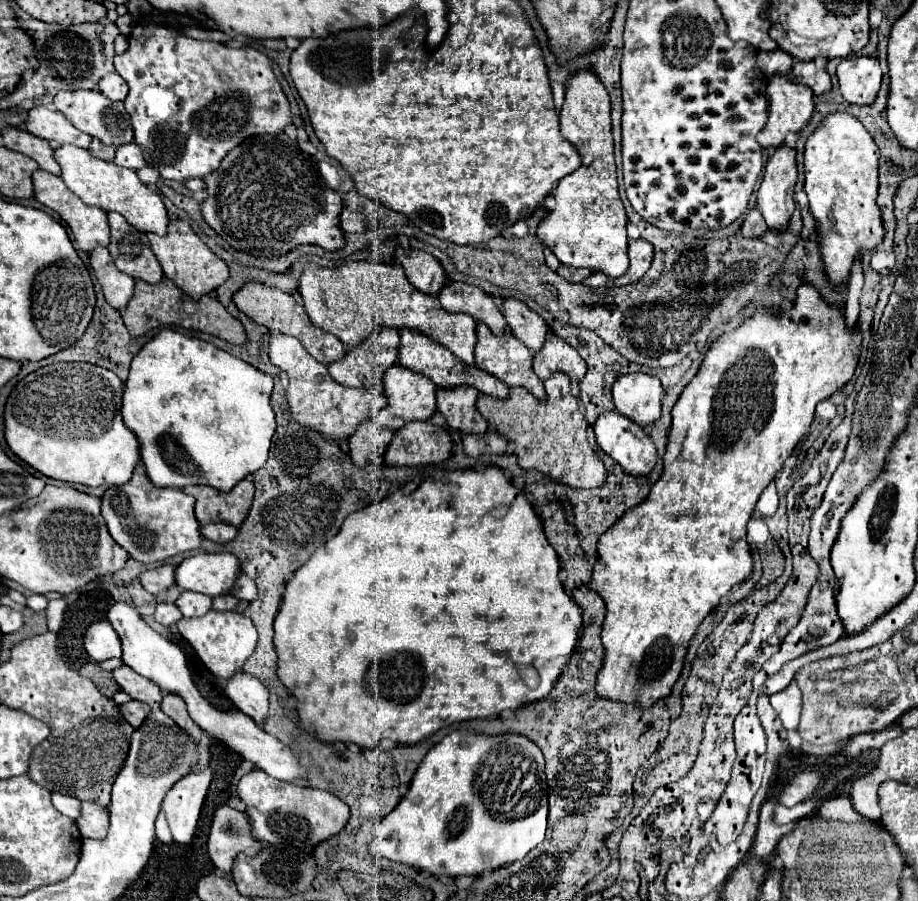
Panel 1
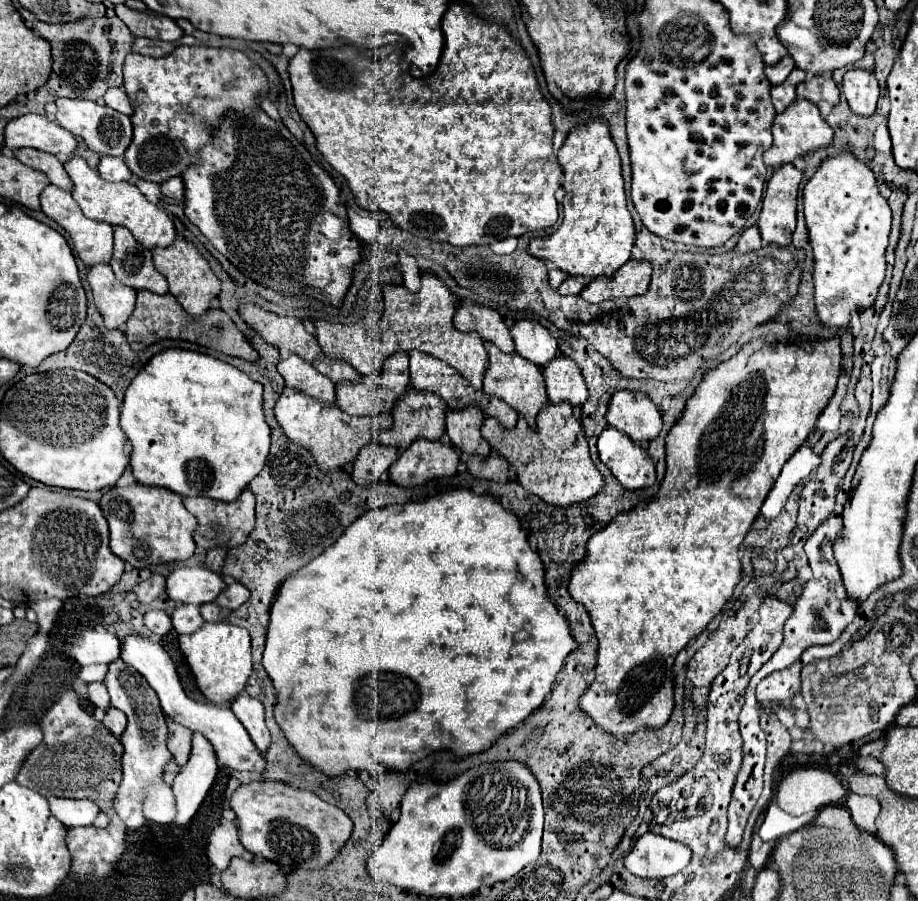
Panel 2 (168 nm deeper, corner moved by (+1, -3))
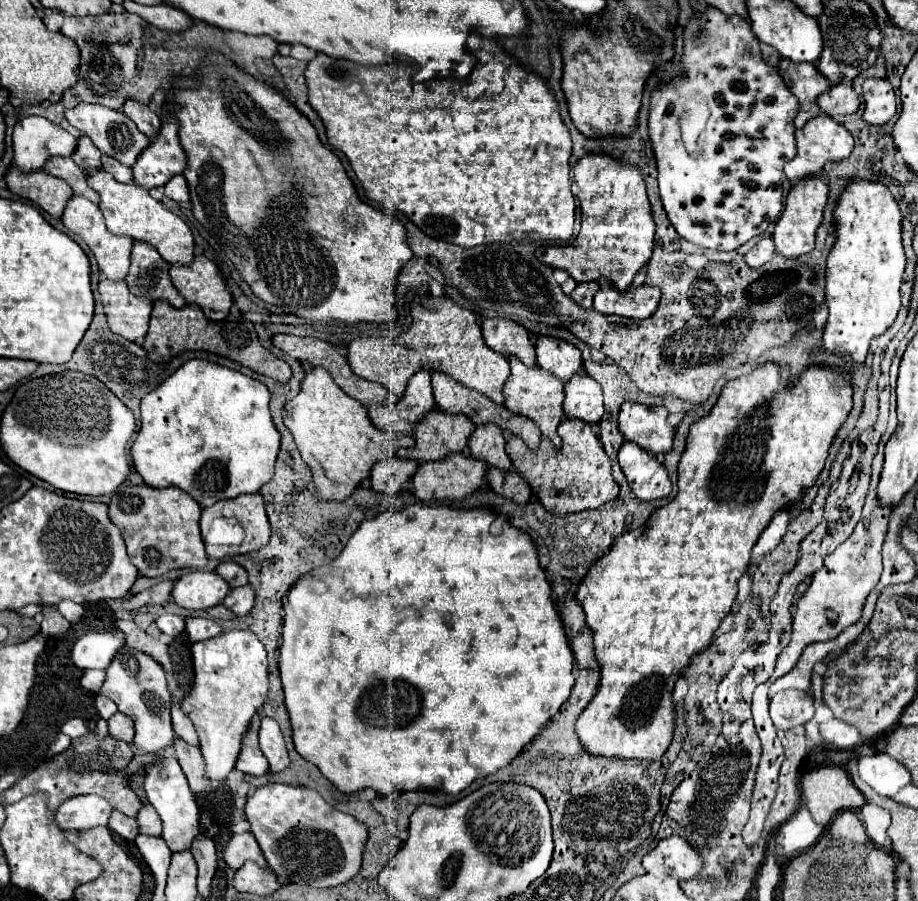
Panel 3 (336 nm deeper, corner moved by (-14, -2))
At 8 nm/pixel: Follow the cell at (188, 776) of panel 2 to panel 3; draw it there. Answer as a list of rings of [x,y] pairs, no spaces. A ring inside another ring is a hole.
[[[233,629],[219,633],[213,639],[197,641],[193,645],[193,665],[195,683],[191,693],[185,695],[183,711],[187,711],[197,729],[201,755],[205,759],[205,773],[215,789],[223,785],[235,767],[241,749],[241,737],[247,731],[251,717],[267,699],[267,651],[253,631]]]

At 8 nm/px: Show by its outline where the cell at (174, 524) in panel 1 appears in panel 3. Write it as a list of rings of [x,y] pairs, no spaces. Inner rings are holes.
[[[123,485],[109,503],[109,517],[121,529],[131,563],[145,577],[161,577],[171,569],[207,565],[205,545],[199,533],[199,503],[179,487],[155,489],[149,485]]]

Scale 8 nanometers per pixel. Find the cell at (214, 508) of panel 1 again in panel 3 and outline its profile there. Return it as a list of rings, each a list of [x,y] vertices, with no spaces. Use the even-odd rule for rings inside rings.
[[[261,493],[253,495],[239,495],[235,499],[227,501],[217,501],[211,507],[205,507],[201,512],[200,530],[204,541],[204,536],[209,532],[211,523],[215,518],[235,518],[245,529],[245,539],[239,547],[225,547],[221,553],[217,551],[217,557],[225,555],[241,555],[241,553],[251,553],[255,549],[261,549],[269,543],[269,521],[265,513],[265,503]]]

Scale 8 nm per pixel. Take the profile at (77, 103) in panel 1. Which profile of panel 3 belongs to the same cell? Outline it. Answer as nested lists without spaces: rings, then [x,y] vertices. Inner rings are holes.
[[[79,103],[79,105],[65,111],[65,119],[73,127],[77,127],[79,131],[85,131],[85,135],[91,137],[91,141],[95,143],[95,147],[101,153],[105,153],[105,155],[109,155],[109,157],[113,157],[125,165],[133,165],[137,155],[149,145],[147,135],[141,133],[137,129],[137,125],[123,111],[115,111],[115,109],[111,111],[109,107],[93,105],[93,103]]]

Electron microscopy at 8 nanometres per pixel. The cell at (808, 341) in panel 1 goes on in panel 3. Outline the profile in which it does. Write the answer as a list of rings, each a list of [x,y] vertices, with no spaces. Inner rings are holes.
[[[767,361],[767,363],[761,363],[757,369],[753,369],[749,375],[741,375],[737,379],[727,381],[717,403],[709,411],[709,415],[697,419],[691,425],[691,435],[687,437],[687,447],[679,461],[677,497],[665,507],[653,511],[649,521],[641,529],[627,531],[621,537],[617,537],[611,545],[611,551],[589,567],[589,571],[583,577],[583,581],[579,583],[579,589],[575,595],[587,615],[587,625],[595,633],[593,635],[595,651],[597,651],[597,661],[601,665],[601,689],[597,691],[597,695],[591,699],[591,703],[585,707],[585,711],[579,715],[579,719],[575,723],[577,735],[579,735],[581,743],[587,747],[587,751],[591,751],[593,755],[615,755],[615,757],[625,757],[625,759],[659,759],[663,755],[663,751],[667,751],[667,747],[673,739],[675,715],[677,715],[675,705],[673,705],[673,687],[675,687],[677,679],[681,677],[681,671],[689,663],[689,659],[695,653],[703,651],[711,645],[715,629],[729,615],[729,611],[735,603],[735,597],[737,597],[737,581],[749,569],[751,549],[753,549],[755,541],[759,539],[759,535],[763,533],[763,529],[773,519],[775,511],[789,507],[791,501],[801,499],[803,491],[807,487],[811,487],[815,483],[817,475],[821,473],[825,459],[827,459],[827,451],[831,447],[831,441],[835,439],[835,433],[845,423],[845,419],[851,411],[853,389],[851,389],[851,379],[847,379],[847,373],[849,373],[849,367],[839,369],[839,367],[831,367],[831,365],[811,365],[799,375],[797,381],[785,383],[785,379],[781,377],[779,365],[773,361]]]

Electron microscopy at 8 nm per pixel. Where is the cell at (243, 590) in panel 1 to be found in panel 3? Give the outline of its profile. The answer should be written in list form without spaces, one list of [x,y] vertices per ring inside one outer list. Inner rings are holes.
[[[243,585],[243,587],[235,587],[227,593],[227,597],[223,599],[223,605],[229,607],[235,615],[247,615],[253,609],[253,601],[255,601],[255,591],[251,585]]]

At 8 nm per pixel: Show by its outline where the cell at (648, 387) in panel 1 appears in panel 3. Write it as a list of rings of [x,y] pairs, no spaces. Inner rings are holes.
[[[623,403],[619,411],[619,431],[627,441],[637,443],[651,455],[667,453],[673,447],[675,427],[667,421],[665,407],[647,407],[641,403]]]

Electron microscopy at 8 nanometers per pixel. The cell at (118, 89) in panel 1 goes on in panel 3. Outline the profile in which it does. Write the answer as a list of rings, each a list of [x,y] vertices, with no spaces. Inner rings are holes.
[[[127,99],[127,103],[123,105],[123,113],[127,117],[131,117],[133,123],[139,127],[139,131],[143,131],[145,135],[149,135],[151,141],[155,139],[155,135],[157,135],[157,131],[161,127],[161,119],[159,119],[159,115],[155,115],[151,111],[149,105],[139,103],[135,99]]]

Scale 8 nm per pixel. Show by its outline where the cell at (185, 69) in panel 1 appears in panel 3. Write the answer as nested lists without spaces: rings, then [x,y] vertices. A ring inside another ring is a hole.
[[[181,73],[181,75],[175,75],[175,79],[171,81],[169,87],[161,87],[159,89],[161,95],[163,95],[163,103],[161,103],[161,109],[163,109],[163,113],[161,113],[161,129],[159,129],[157,137],[149,143],[149,147],[137,157],[135,165],[131,167],[135,183],[141,185],[141,187],[147,187],[147,189],[163,187],[173,175],[179,175],[179,173],[183,173],[187,169],[187,153],[183,151],[181,141],[179,141],[179,119],[175,115],[177,107],[173,103],[173,93],[171,93],[171,89],[179,89],[179,87],[183,87],[183,89],[199,87],[199,79],[195,75],[191,75],[191,73]]]

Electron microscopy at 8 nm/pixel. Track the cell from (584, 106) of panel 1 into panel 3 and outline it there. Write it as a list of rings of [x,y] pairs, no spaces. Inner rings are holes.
[[[587,153],[573,165],[573,181],[579,187],[581,207],[581,231],[563,249],[537,249],[537,259],[549,267],[569,271],[569,275],[581,281],[611,281],[619,291],[629,289],[635,273],[649,261],[653,251],[655,221],[651,217],[649,199],[639,167],[629,161],[615,159],[607,153]]]

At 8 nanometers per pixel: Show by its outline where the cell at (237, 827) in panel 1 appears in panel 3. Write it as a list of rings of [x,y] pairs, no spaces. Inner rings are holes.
[[[253,833],[233,835],[223,849],[223,859],[233,869],[239,869],[247,859],[255,861],[259,867],[267,867],[267,861],[265,861]]]

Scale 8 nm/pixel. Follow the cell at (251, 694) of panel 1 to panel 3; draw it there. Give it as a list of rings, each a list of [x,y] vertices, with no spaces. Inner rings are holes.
[[[261,717],[261,729],[259,729],[259,745],[263,755],[269,761],[269,771],[277,773],[283,771],[289,765],[289,755],[285,749],[285,739],[279,729],[279,723],[271,717]]]

